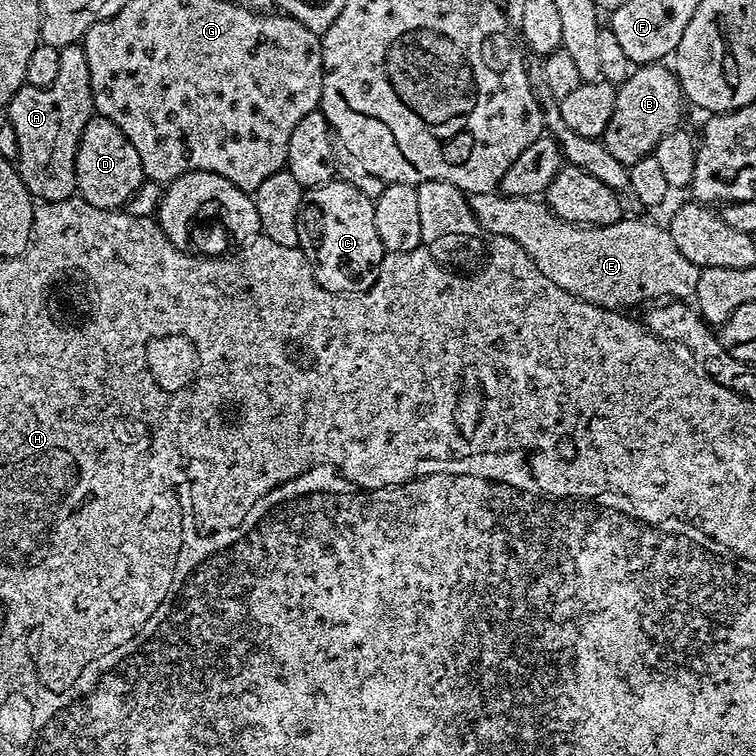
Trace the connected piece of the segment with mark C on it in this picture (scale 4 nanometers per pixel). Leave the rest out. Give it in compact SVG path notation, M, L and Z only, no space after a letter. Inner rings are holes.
M333 178L325 184L319 184L307 189L302 196L307 205L306 212L316 216L316 264L320 267L319 275L325 281L333 280L333 285L344 286L351 276L373 267L381 259L380 240L374 230L373 201L362 194L352 184L345 180ZM309 204L309 208L308 208ZM328 279L328 280L327 280Z

